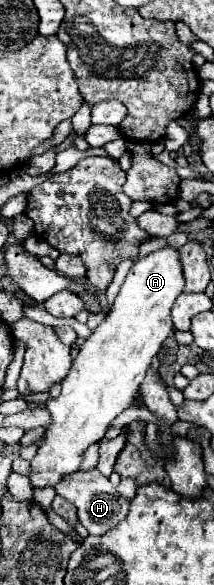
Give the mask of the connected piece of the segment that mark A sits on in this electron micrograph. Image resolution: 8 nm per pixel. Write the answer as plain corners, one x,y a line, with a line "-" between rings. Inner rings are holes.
174,246
160,248
148,256
142,256
134,262
130,268
110,312
104,324
100,324
92,336
80,346
78,358
72,362
72,368
68,376
62,380
62,394
58,398
50,398
46,402
46,408
52,414
52,426
46,430
44,444
38,448
38,454
32,460
32,472
30,472
30,484
32,486
56,486
64,474
80,470
82,452
98,442
104,432
108,430
110,422
132,404
134,394
138,392
142,380
146,378
146,372
154,360
154,356
160,352
164,340
172,334
174,324
170,316
170,308
176,300
176,296
184,290
184,274
180,264
180,252

